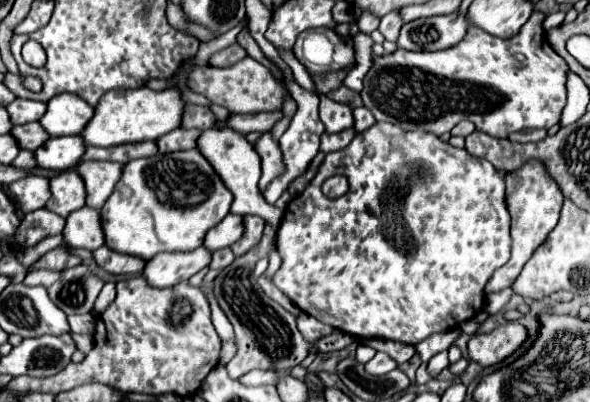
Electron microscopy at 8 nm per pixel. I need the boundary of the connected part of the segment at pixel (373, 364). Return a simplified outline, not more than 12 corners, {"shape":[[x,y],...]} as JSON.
{"shape":[[385,352],[365,364],[371,374],[387,374],[397,364]]}

